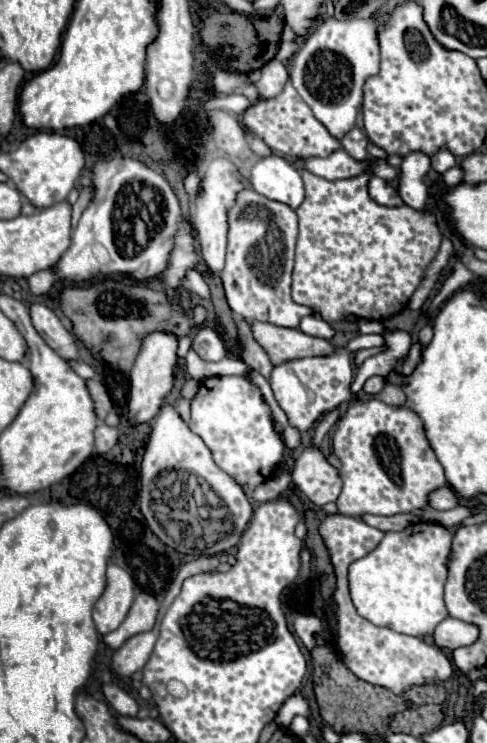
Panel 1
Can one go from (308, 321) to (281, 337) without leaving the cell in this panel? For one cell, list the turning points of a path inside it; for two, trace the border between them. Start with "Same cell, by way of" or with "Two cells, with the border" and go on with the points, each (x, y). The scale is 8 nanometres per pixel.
Two cells, with the border (299, 329), (301, 330), (301, 332), (309, 334), (309, 336), (316, 336), (318, 339), (332, 341)

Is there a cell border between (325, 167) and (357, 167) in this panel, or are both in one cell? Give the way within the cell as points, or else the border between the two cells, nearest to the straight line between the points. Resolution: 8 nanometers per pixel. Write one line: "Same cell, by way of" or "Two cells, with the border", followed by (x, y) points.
Same cell, by way of (345, 160)

